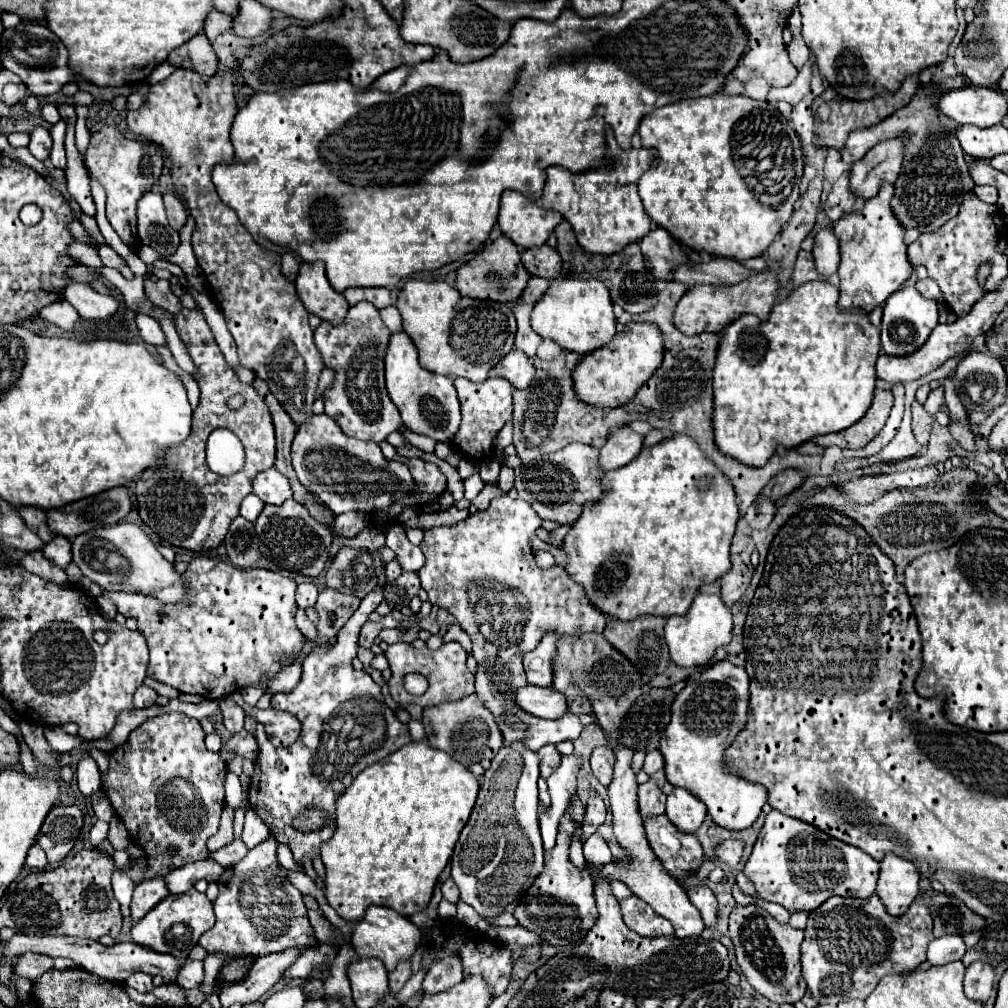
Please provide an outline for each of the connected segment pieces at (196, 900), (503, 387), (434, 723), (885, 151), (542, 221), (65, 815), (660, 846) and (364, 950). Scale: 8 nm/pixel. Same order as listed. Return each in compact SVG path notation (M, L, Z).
M192 888L190 892L180 896L170 894L168 898L164 898L164 902L160 902L160 906L154 906L154 910L150 910L144 916L144 920L132 926L132 940L140 946L152 948L162 954L188 958L190 950L198 944L198 938L214 926L214 920L216 918L214 918L212 902L206 898L206 894L200 894L198 890Z
M466 378L454 380L458 398L462 404L462 424L454 438L454 446L468 458L482 462L484 458L490 458L494 454L492 442L496 434L502 430L502 426L512 418L512 390L514 386L504 378L488 378L486 382L470 382Z
M476 694L464 696L456 702L442 702L438 706L426 706L422 712L422 724L426 728L428 744L452 756L462 766L476 764L484 758L492 760L502 748L502 734L488 710L480 706Z
M892 138L876 144L862 160L856 160L850 166L850 192L858 198L872 198L878 194L884 182L894 184L902 164L906 138Z
M506 190L500 198L498 226L520 248L544 246L550 232L562 222L562 214L544 210L524 198L520 192Z
M54 806L38 834L38 844L46 852L48 862L60 862L74 846L80 828L82 812L78 806Z
M666 816L644 820L644 828L654 854L660 858L670 876L686 880L700 868L704 852L694 834L680 834Z
M372 906L366 910L366 916L356 922L354 934L352 934L352 946L360 958L378 958L384 962L386 970L392 972L400 960L410 960L422 940L422 932L416 924L410 922L410 918L400 916L398 912L382 906Z

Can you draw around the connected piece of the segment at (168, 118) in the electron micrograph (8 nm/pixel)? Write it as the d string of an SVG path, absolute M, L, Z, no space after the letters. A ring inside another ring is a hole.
M176 68L168 80L150 86L146 102L138 110L128 112L126 124L130 132L140 134L146 140L162 146L172 156L174 160L172 180L174 180L176 192L186 198L190 214L196 220L196 228L192 234L192 248L194 248L198 266L202 268L212 288L212 294L214 294L212 300L220 306L226 318L226 326L238 346L240 364L254 370L256 376L260 376L268 384L270 392L278 398L284 410L300 426L302 422L306 422L306 418L312 416L314 394L316 394L320 372L324 368L320 352L316 350L316 344L312 340L312 328L308 326L308 312L298 300L294 284L290 284L280 272L280 262L282 262L280 254L268 252L252 240L250 232L238 222L238 216L228 206L222 204L210 180L210 172L214 164L230 162L234 156L234 148L230 144L230 126L238 110L234 102L234 88L236 88L234 70L230 70L222 78L216 74L208 80L192 70Z

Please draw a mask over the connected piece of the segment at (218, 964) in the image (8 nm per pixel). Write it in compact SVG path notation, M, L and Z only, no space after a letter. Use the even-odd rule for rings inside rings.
M208 954L206 960L204 960L204 984L202 984L202 992L204 994L210 994L214 992L214 980L220 972L220 968L224 966L224 954Z

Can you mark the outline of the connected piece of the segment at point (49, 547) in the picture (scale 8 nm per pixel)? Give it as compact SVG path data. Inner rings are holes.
M56 536L52 542L44 546L46 558L56 562L60 568L66 568L72 562L72 542L68 538Z

